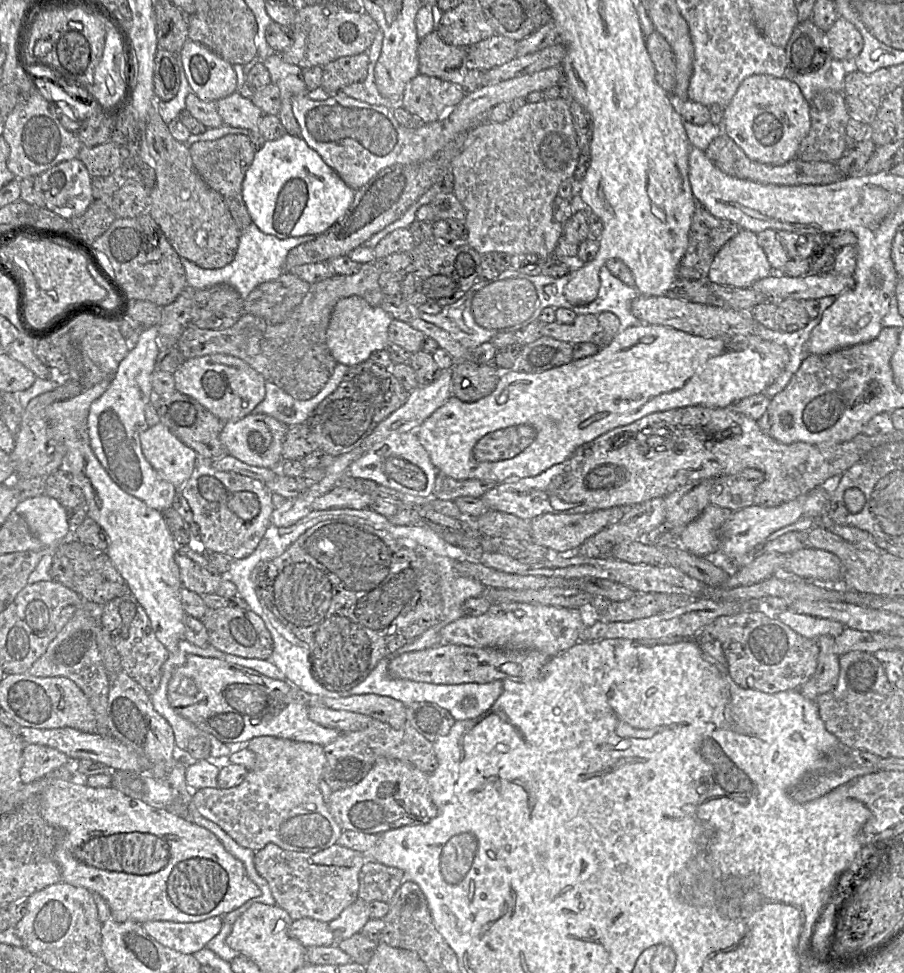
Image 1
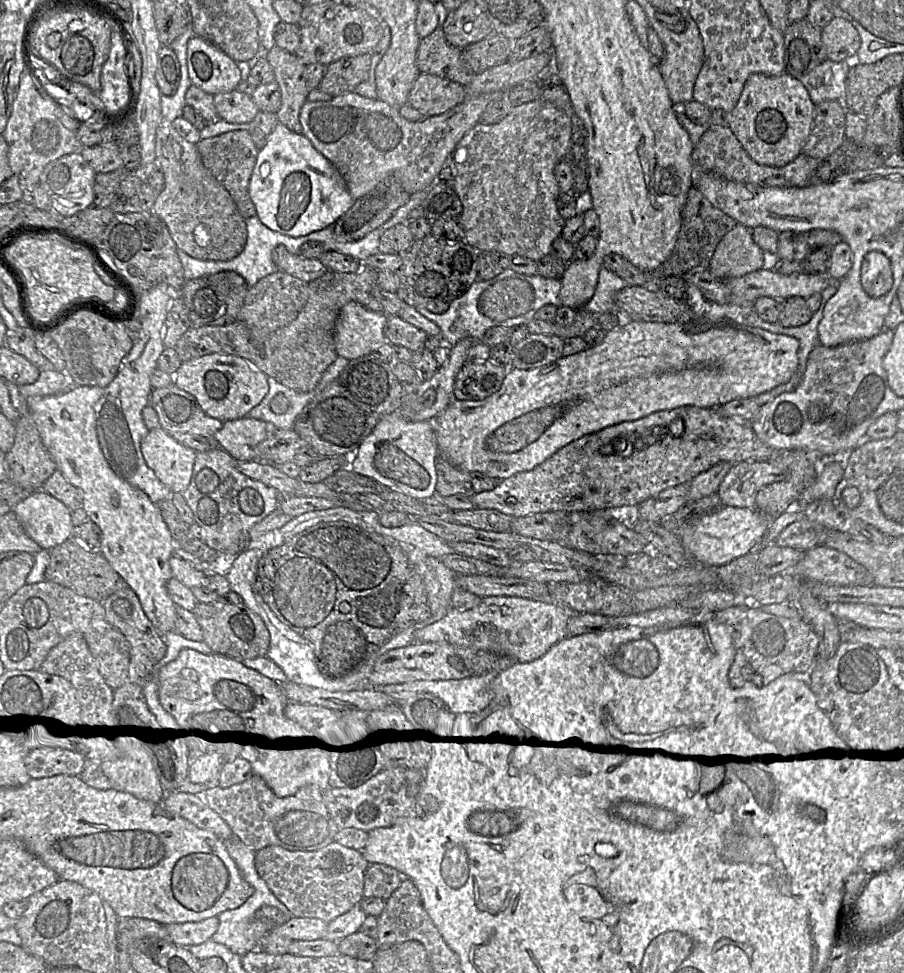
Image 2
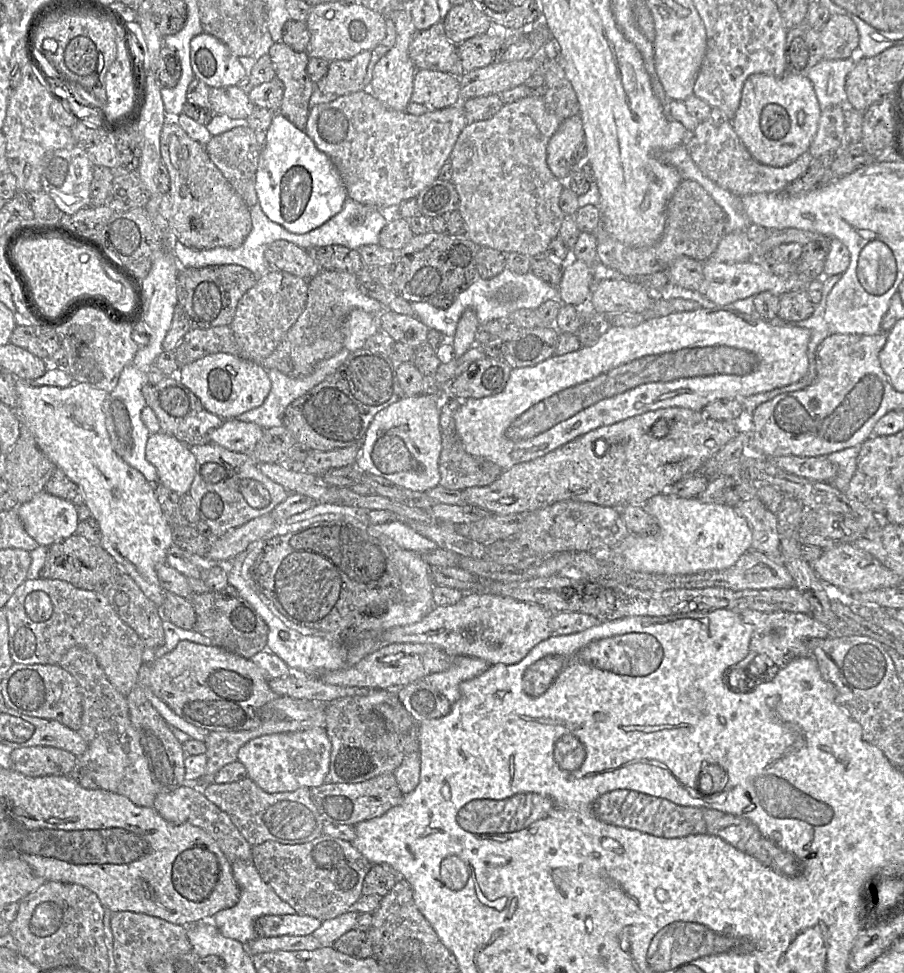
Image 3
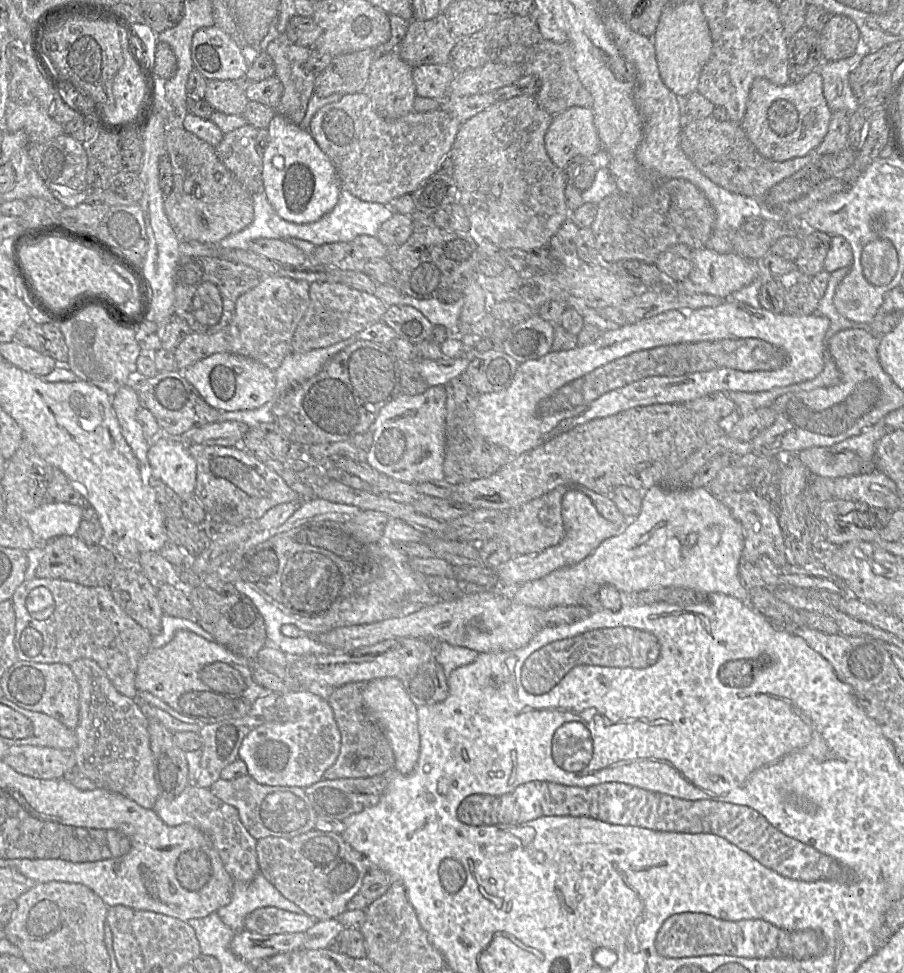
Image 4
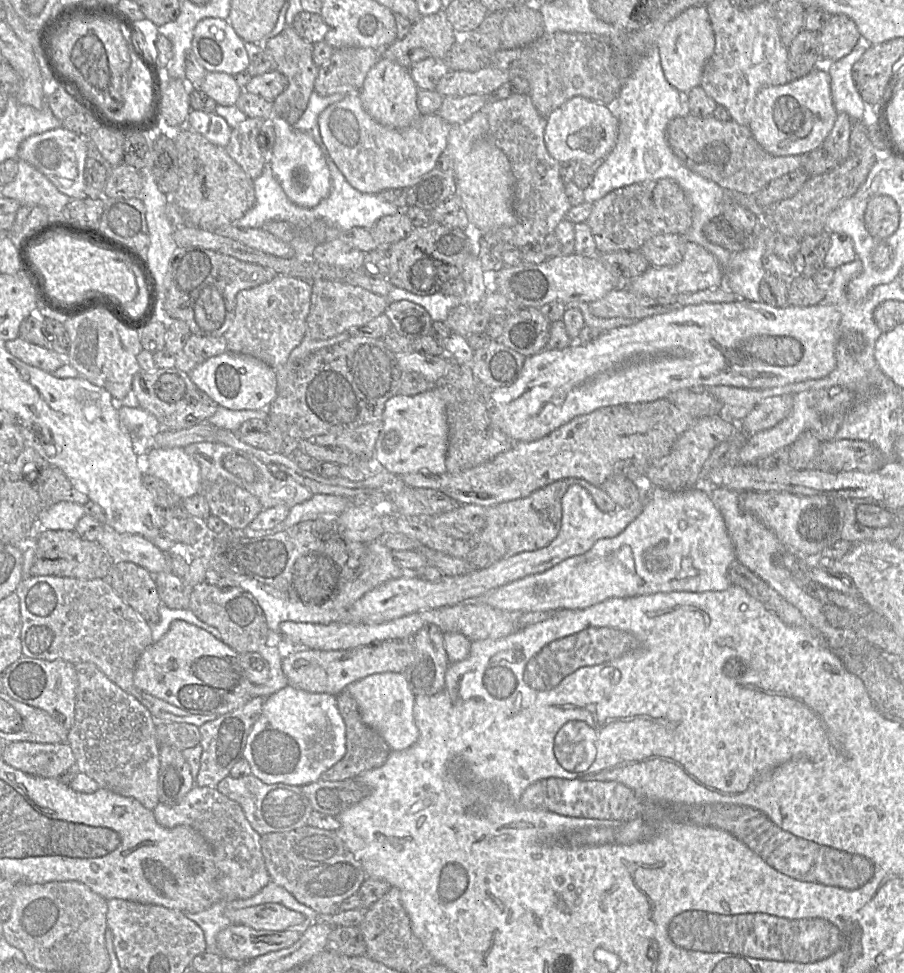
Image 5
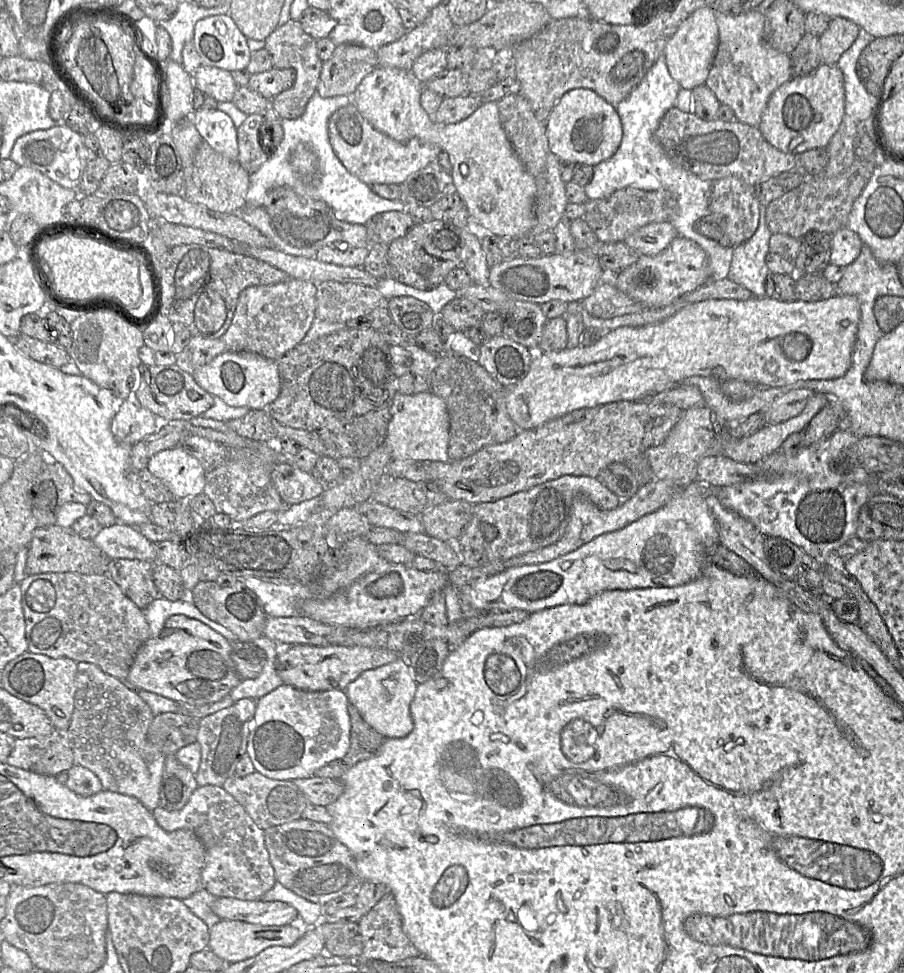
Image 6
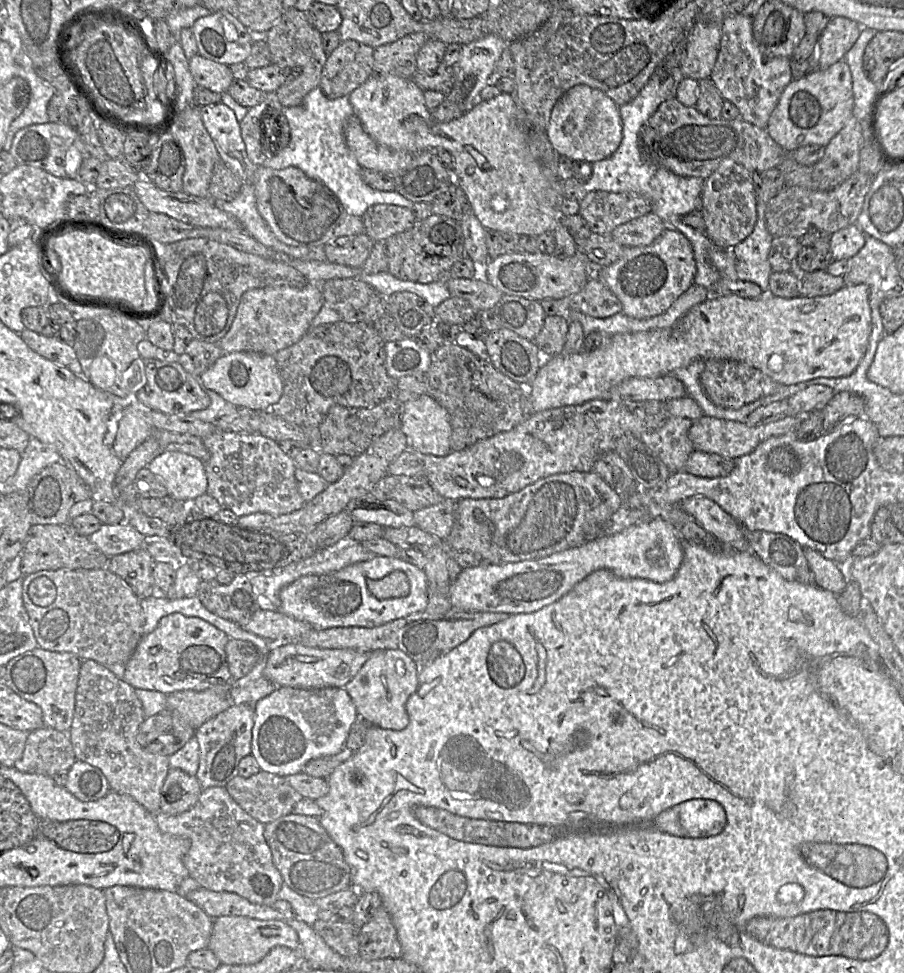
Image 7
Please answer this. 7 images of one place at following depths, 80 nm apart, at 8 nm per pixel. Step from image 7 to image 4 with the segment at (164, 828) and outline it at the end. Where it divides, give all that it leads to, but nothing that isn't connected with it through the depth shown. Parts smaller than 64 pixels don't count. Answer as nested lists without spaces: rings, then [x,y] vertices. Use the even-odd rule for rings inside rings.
[[[189,784],[173,799],[159,796],[152,810],[168,826],[189,824],[207,835],[219,853],[226,871],[234,880],[249,882],[259,873],[257,840],[242,824],[238,811],[217,798],[209,788]]]

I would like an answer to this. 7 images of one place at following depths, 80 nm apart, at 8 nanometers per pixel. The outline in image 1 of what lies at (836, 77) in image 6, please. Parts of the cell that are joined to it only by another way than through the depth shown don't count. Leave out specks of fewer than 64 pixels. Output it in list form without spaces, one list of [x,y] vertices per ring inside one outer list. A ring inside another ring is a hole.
[[[755,74],[745,78],[728,105],[724,107],[722,132],[729,136],[753,161],[781,165],[796,157],[801,141],[810,129],[809,102],[799,86],[786,77]]]

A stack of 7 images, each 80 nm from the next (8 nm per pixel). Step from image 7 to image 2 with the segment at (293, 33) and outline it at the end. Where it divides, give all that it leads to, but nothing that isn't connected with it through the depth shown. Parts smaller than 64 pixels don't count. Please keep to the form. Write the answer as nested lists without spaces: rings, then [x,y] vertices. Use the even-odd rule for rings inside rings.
[[[276,45],[267,52],[265,58],[281,91],[281,105],[276,116],[289,130],[302,133],[299,114],[310,91],[305,82],[306,65],[294,53],[289,53]]]

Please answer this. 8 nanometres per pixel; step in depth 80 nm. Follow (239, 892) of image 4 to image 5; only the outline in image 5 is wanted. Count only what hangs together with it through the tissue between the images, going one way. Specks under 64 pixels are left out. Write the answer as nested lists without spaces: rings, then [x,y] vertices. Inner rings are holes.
[[[272,880],[254,896],[246,899],[230,900],[225,907],[242,909],[265,903],[279,903],[291,910],[300,912],[307,918],[308,923],[319,920],[319,915],[313,909],[297,901],[291,893]]]

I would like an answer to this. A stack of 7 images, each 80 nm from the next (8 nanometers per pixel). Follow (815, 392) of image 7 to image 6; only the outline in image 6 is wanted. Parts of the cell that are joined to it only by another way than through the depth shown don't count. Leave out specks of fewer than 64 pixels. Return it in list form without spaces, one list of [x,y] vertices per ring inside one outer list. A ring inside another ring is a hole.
[[[797,389],[776,398],[762,410],[766,425],[775,425],[799,415],[815,392]]]

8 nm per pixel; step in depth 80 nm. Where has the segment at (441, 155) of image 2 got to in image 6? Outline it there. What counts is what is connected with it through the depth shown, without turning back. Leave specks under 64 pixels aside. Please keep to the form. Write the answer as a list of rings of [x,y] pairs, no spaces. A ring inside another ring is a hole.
[[[353,102],[337,109],[328,120],[331,146],[345,168],[362,182],[401,184],[418,170],[436,161],[442,150],[438,145],[413,138],[399,142],[374,128],[358,111]]]

